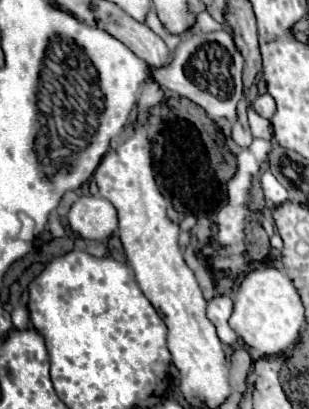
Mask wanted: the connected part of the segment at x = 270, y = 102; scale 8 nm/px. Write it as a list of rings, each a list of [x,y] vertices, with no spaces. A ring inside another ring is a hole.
[[[265,93],[265,95],[261,95],[261,97],[257,97],[257,99],[253,101],[253,107],[255,107],[255,111],[257,111],[261,117],[271,119],[273,113],[275,113],[275,99],[273,99],[269,93]]]

